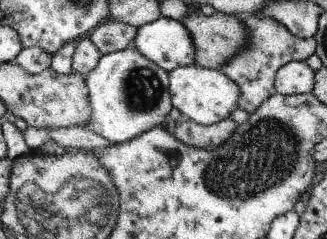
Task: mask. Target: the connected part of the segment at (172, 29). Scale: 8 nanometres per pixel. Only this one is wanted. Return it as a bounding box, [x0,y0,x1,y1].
[131,16,195,72]

